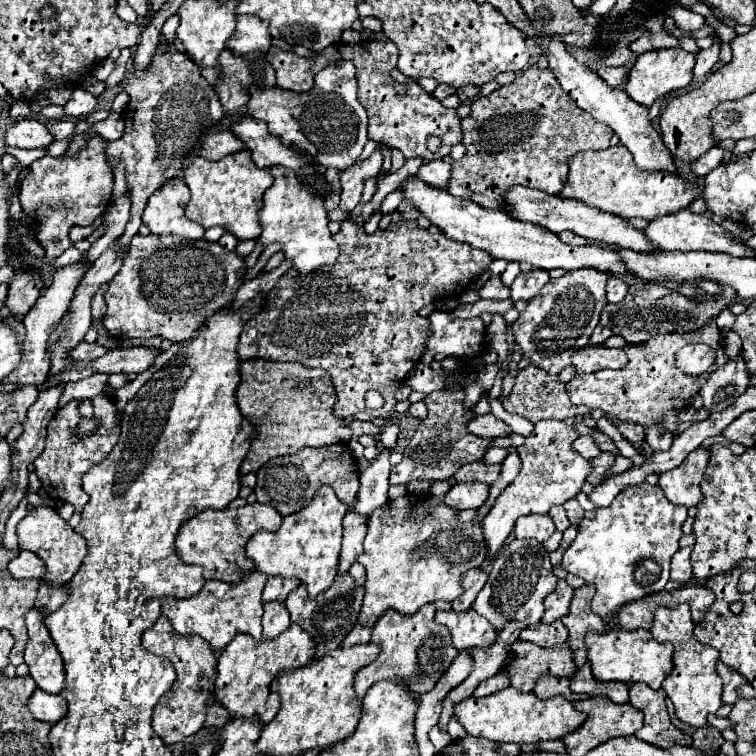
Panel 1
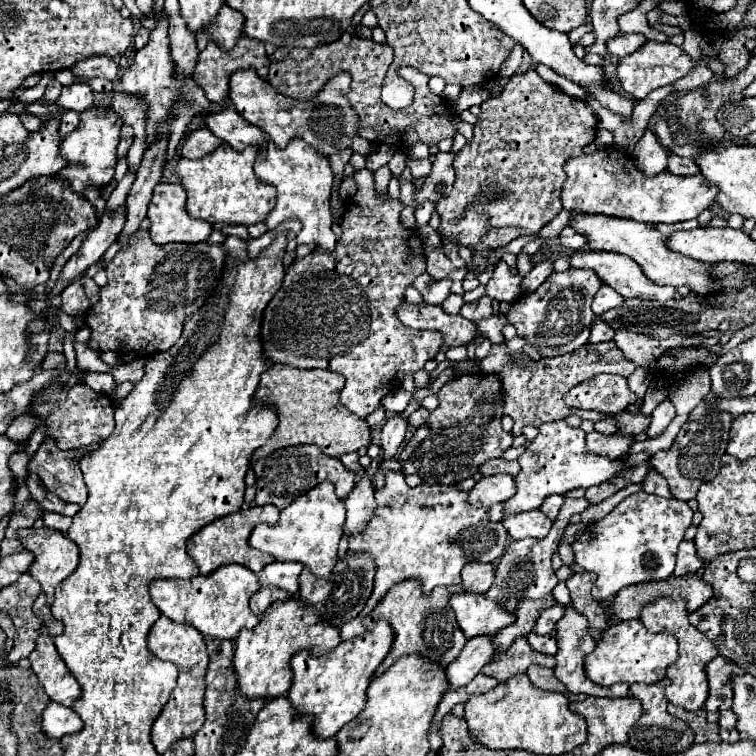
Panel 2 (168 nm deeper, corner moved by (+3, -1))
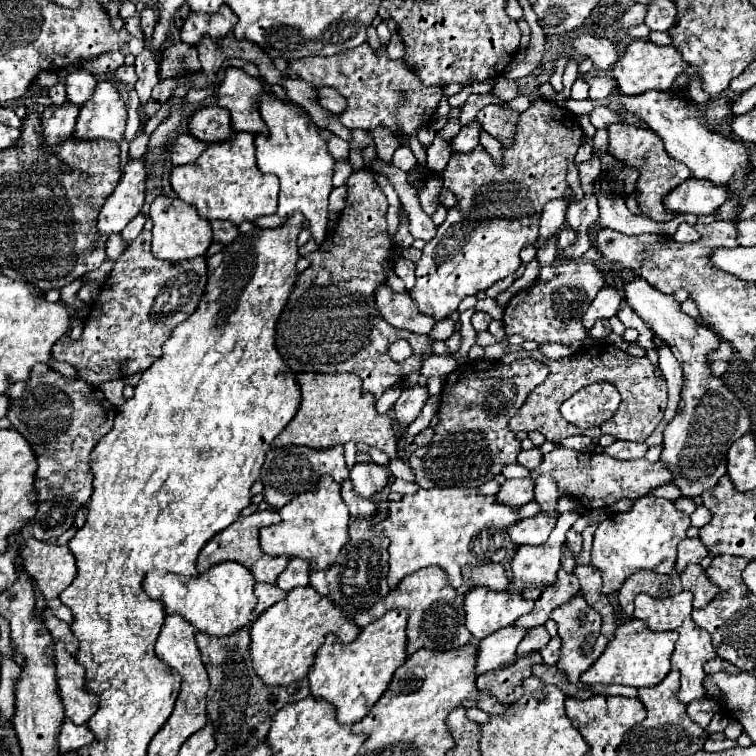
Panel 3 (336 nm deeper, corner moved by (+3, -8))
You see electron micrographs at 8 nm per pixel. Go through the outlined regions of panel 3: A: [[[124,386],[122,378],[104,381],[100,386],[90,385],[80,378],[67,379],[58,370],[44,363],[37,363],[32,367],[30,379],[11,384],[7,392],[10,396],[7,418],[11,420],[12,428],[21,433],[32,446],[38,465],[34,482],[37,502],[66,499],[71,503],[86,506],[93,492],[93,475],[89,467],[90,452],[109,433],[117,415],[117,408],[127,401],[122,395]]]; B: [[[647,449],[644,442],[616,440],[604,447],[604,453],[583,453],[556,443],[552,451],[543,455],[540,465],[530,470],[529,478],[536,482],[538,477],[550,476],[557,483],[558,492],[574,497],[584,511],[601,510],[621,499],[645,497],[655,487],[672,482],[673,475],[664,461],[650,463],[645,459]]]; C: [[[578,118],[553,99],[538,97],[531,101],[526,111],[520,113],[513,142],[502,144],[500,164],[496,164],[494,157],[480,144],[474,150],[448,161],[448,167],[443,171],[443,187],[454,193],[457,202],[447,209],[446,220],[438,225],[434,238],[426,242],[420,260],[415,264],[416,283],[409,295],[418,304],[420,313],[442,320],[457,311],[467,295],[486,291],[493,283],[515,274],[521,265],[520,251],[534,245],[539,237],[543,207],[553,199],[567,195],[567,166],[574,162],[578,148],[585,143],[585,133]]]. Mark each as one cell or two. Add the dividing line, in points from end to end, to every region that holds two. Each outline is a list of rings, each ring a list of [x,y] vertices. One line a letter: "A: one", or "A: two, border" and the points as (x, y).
A: two, border (99, 386), (98, 388), (103, 396), (116, 408)
B: two, border (604, 453), (622, 460), (644, 458)
C: one

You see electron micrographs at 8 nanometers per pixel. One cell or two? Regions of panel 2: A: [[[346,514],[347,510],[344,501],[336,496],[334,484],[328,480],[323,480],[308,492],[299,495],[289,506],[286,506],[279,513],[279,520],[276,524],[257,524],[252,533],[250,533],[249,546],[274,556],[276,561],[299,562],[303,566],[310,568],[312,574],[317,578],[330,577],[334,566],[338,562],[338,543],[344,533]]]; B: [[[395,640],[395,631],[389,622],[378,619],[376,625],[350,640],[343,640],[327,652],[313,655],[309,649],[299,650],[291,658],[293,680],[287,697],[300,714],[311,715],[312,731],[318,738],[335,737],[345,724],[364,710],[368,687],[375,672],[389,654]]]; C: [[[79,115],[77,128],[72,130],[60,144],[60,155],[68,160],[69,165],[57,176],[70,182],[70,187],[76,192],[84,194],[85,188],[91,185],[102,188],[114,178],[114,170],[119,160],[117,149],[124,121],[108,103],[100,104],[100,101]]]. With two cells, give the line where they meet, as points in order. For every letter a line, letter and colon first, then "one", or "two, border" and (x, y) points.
A: one
B: one
C: one

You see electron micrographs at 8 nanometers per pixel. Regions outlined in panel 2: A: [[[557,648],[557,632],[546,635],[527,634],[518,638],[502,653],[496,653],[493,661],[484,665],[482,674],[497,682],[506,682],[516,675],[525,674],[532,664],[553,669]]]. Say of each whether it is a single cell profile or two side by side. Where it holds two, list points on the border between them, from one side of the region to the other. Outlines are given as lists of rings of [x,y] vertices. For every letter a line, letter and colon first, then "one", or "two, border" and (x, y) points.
A: two, border (526, 637), (535, 649), (552, 655)

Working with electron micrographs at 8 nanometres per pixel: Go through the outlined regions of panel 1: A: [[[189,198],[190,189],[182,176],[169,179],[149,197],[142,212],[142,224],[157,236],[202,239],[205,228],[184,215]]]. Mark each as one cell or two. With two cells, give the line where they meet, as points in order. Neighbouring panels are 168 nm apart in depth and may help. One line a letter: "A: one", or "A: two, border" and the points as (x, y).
A: one

